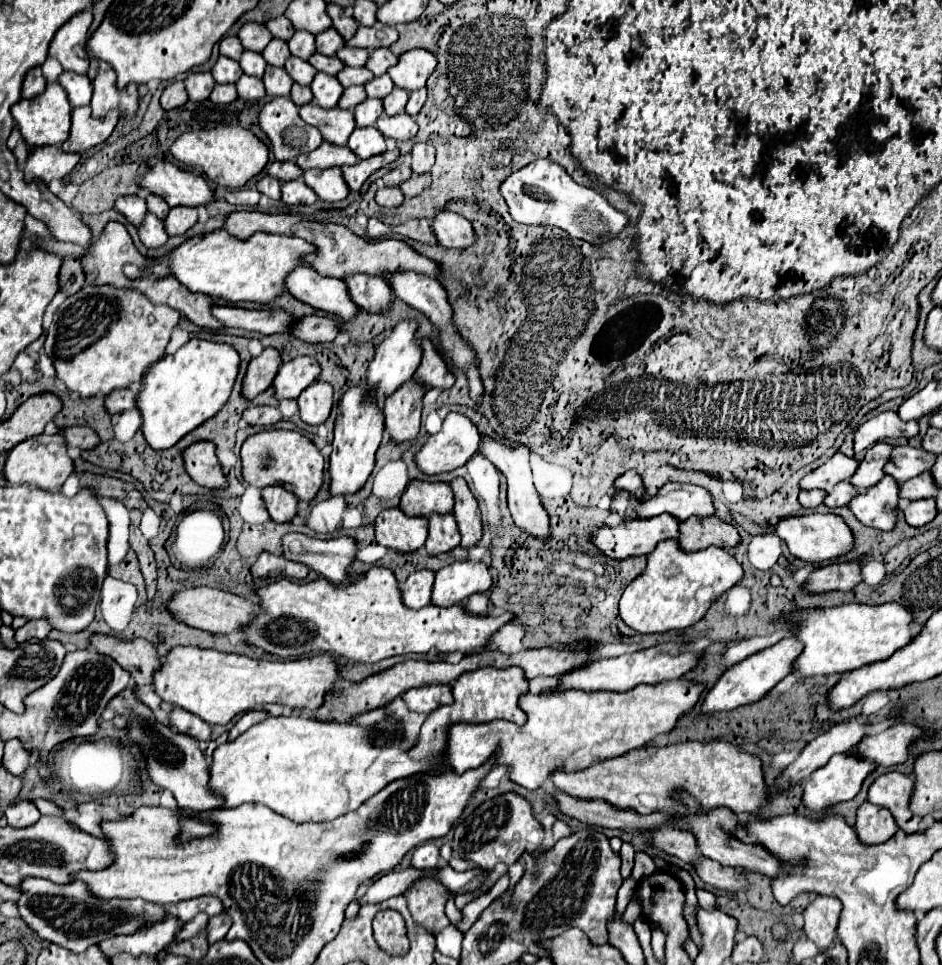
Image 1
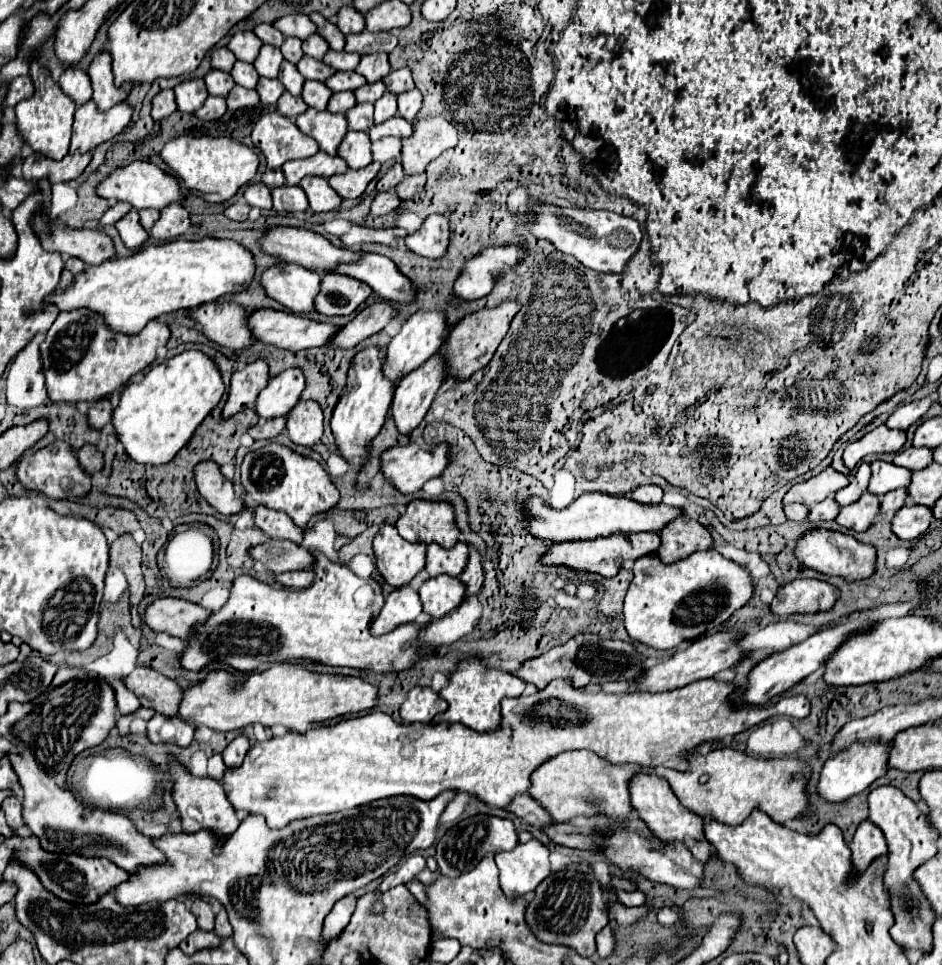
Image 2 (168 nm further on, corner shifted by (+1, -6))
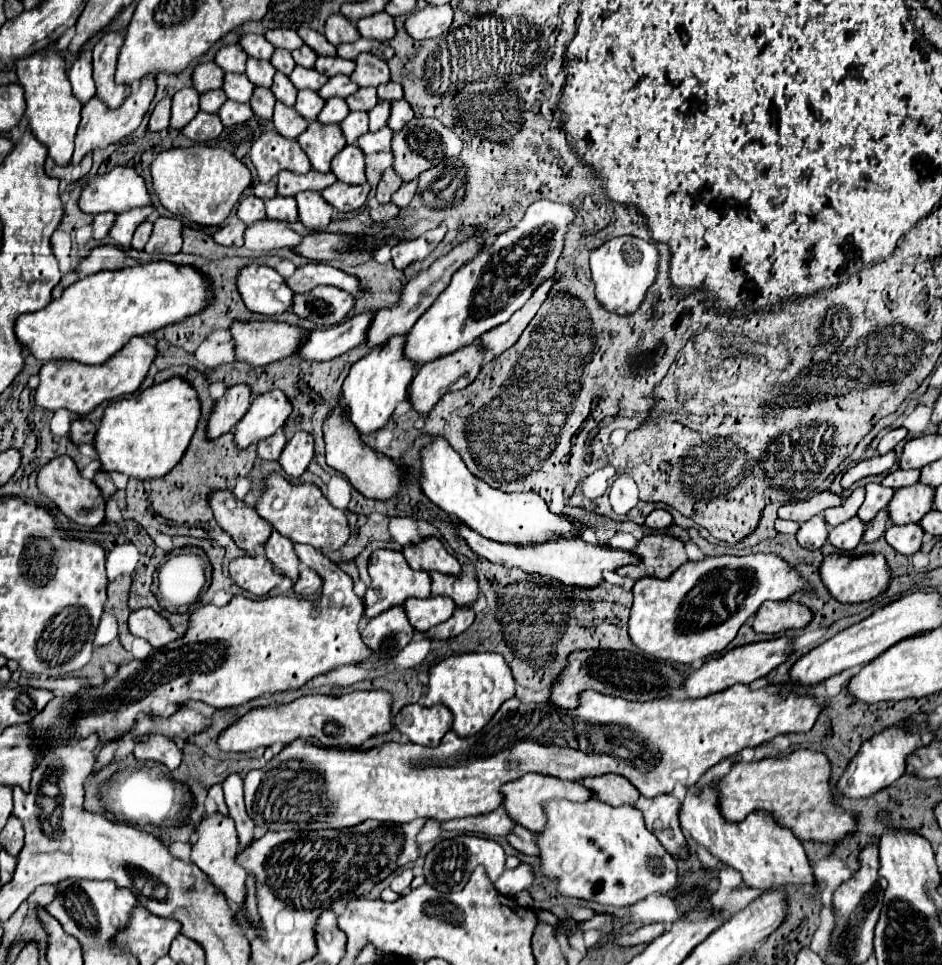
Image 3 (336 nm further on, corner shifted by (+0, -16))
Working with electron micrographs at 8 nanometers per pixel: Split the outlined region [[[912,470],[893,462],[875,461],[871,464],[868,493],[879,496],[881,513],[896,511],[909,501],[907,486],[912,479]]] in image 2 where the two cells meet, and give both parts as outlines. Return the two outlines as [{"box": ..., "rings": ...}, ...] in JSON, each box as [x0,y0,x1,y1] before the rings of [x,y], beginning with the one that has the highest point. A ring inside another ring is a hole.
[{"box":[868,461,912,497],"rings":[[[875,461],[871,464],[871,477],[868,493],[884,497],[884,494],[897,488],[907,488],[912,479],[912,470],[907,470],[893,462]]]},{"box":[880,488,909,513],"rings":[[[897,488],[896,490],[892,490],[891,492],[884,494],[884,497],[880,498],[881,513],[887,511],[893,511],[896,513],[896,511],[904,507],[908,501],[909,495],[907,488]]]}]

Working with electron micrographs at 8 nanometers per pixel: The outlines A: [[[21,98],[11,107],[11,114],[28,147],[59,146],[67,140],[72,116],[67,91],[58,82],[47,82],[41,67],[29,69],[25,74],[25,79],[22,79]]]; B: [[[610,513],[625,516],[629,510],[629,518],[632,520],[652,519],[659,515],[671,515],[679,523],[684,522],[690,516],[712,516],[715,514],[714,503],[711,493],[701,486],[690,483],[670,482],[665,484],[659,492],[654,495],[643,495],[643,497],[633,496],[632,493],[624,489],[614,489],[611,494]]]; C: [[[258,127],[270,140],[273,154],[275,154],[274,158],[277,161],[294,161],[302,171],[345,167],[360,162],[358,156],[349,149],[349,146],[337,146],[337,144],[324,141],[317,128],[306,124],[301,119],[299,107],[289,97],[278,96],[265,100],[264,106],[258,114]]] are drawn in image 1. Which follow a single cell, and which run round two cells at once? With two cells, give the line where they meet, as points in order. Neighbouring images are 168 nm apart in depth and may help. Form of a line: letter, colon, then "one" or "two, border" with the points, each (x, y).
A: two, border (47, 82), (40, 93), (33, 97), (22, 99)
B: one
C: two, border (324, 141), (314, 149), (301, 153), (293, 160)

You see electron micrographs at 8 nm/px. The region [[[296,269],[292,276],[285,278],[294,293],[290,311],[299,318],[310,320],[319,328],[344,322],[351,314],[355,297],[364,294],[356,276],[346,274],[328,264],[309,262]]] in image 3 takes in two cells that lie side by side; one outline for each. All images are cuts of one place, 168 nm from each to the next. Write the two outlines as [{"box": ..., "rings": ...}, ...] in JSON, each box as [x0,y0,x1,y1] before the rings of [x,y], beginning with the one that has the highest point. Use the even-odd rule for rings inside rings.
[{"box":[285,262,362,297],"rings":[[[309,262],[296,268],[294,274],[285,278],[293,293],[304,294],[313,290],[316,286],[335,286],[354,297],[362,296],[360,281],[356,276],[351,276],[325,263]]]},{"box":[290,286,355,328],"rings":[[[316,286],[304,294],[294,293],[290,311],[319,328],[344,322],[351,314],[355,297],[335,286]]]}]

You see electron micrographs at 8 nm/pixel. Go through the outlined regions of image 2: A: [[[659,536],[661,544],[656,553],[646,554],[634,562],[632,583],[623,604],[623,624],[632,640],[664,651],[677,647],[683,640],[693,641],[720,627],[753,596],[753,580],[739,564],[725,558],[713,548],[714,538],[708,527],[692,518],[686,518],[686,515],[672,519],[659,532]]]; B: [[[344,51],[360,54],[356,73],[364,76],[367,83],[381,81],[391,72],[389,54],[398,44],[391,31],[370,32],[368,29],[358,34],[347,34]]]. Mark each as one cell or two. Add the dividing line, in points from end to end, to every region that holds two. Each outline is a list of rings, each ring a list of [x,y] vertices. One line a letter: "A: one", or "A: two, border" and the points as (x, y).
A: two, border (713, 548), (695, 551), (672, 563), (661, 561), (654, 553)
B: two, border (388, 55), (385, 51), (379, 51), (366, 53), (361, 57)

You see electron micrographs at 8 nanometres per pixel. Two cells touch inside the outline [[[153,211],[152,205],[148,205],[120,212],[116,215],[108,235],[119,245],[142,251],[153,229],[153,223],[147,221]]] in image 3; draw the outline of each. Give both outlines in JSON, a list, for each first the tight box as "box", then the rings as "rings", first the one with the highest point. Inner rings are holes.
[{"box":[108,205,154,248],"rings":[[[152,205],[133,208],[133,210],[120,212],[116,215],[113,227],[109,229],[108,235],[119,245],[130,248],[133,233],[138,226],[147,221],[149,215],[154,211]]]},{"box":[130,221,153,251],"rings":[[[148,221],[141,223],[133,233],[130,248],[142,251],[145,248],[145,245],[147,245],[152,229],[153,223]]]}]

